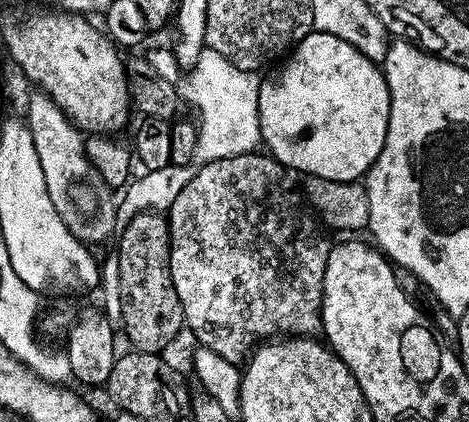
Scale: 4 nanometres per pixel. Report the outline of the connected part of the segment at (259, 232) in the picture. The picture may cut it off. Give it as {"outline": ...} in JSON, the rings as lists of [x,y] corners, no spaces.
{"outline":[[[262,151],[242,153],[239,157],[216,159],[201,166],[191,176],[190,182],[184,187],[184,191],[180,191],[180,195],[176,195],[176,199],[170,204],[168,210],[168,220],[170,222],[170,270],[172,271],[172,283],[176,287],[176,295],[180,295],[180,307],[182,308],[185,328],[194,332],[194,337],[198,340],[197,344],[201,348],[216,351],[216,355],[220,355],[223,359],[228,359],[237,366],[241,366],[247,360],[251,350],[263,339],[270,339],[275,335],[297,335],[310,339],[322,327],[324,271],[328,267],[328,255],[332,248],[332,241],[329,241],[322,234],[324,232],[323,226],[319,224],[315,214],[308,208],[299,186],[296,181],[294,185],[293,179],[295,180],[291,170]]]}

